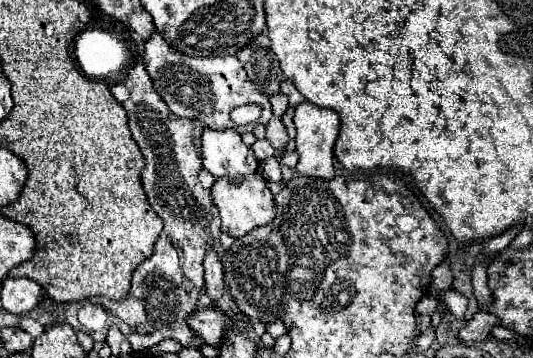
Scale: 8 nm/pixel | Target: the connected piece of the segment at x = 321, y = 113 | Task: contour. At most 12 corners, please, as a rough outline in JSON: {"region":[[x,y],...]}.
{"region":[[309,101],[295,107],[297,173],[333,179],[341,119]]}

